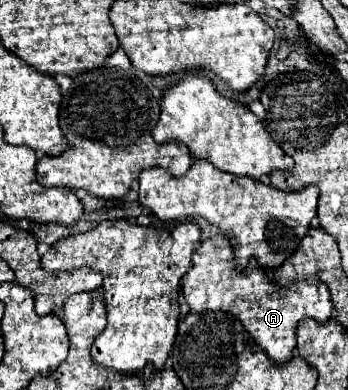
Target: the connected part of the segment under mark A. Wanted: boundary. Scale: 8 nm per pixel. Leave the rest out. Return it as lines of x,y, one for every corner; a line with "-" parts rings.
216,234
200,244
192,254
192,268
182,278
182,292
190,306
190,312
228,312
236,316
244,330
250,334
254,344
266,352
274,364
284,364
294,358
296,348
296,326
302,318
314,318
318,324
328,322
332,316
332,302
328,288
320,280
298,282
284,288
272,284
272,280
262,272
252,260
244,270
234,264
234,254
230,242

